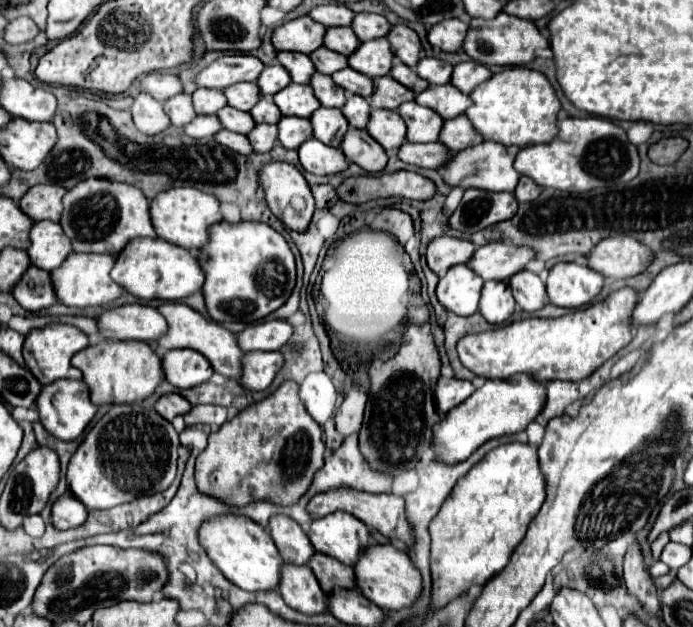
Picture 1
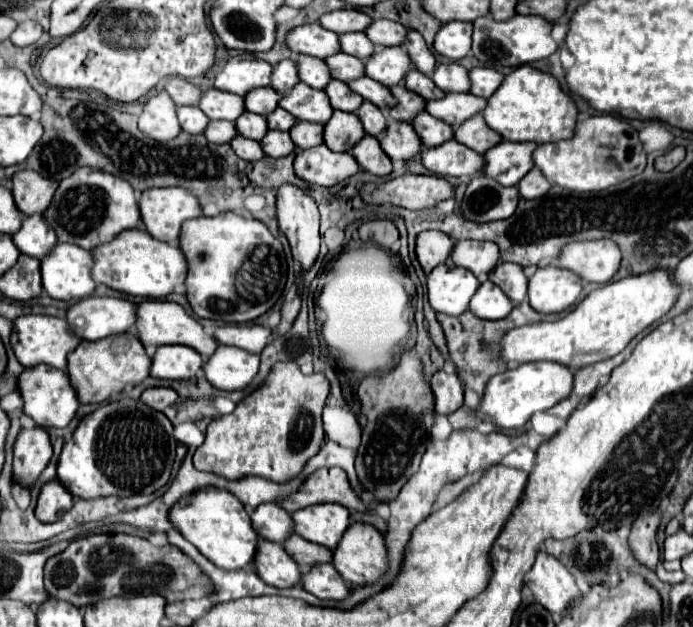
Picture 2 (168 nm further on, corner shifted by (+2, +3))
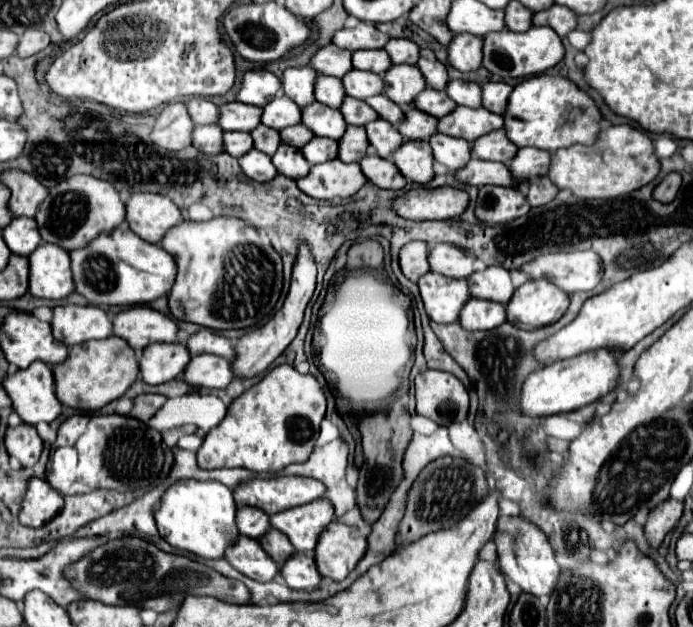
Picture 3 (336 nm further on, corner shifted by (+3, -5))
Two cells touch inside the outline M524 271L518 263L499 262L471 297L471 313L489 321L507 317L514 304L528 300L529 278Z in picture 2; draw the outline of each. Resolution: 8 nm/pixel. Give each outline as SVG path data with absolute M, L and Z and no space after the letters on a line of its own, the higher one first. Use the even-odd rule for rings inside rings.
M499 262L489 273L488 279L514 304L519 304L528 300L529 278L524 271L524 267L518 263Z
M485 279L480 282L477 292L471 297L469 310L479 319L496 321L507 317L513 307L514 302L504 295L495 283Z

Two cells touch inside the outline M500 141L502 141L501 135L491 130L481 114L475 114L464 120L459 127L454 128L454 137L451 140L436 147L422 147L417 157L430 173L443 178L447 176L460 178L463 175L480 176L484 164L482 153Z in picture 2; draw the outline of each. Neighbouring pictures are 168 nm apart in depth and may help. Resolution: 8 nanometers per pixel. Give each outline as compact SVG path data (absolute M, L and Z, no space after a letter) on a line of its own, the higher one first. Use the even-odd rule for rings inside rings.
M481 114L473 115L464 120L459 127L454 128L452 139L481 154L502 141L501 135L491 130Z
M451 139L436 147L422 147L417 156L423 166L434 175L443 178L453 176L480 176L483 154Z

